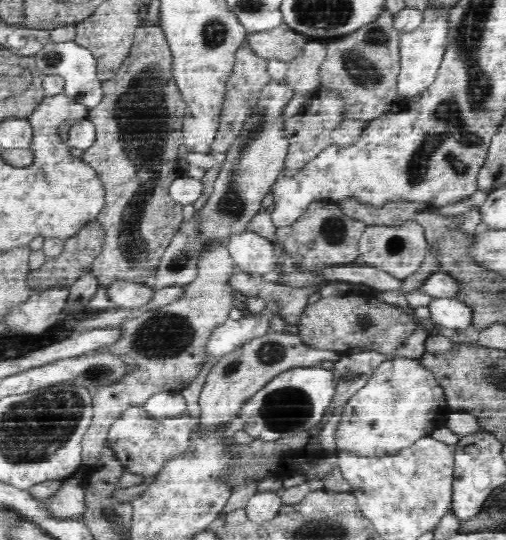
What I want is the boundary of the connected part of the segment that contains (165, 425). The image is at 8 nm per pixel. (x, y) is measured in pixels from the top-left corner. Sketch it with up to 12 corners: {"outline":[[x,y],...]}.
{"outline":[[129,407],[107,443],[126,472],[150,479],[191,436],[192,418]]}

